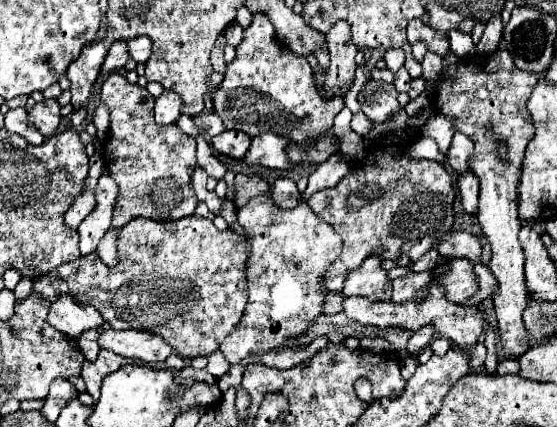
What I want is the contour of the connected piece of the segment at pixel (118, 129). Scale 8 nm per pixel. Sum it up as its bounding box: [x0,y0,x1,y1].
[99,74,197,264]

